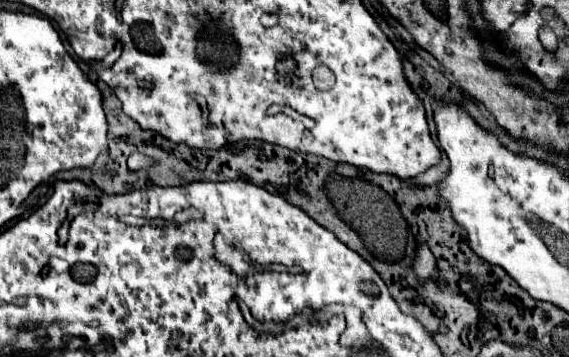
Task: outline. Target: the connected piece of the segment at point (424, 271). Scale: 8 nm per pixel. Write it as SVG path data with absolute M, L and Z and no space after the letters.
M422 245L418 249L418 255L414 259L414 269L416 269L416 275L420 281L424 281L428 277L432 277L432 279L436 277L436 259L426 245Z

